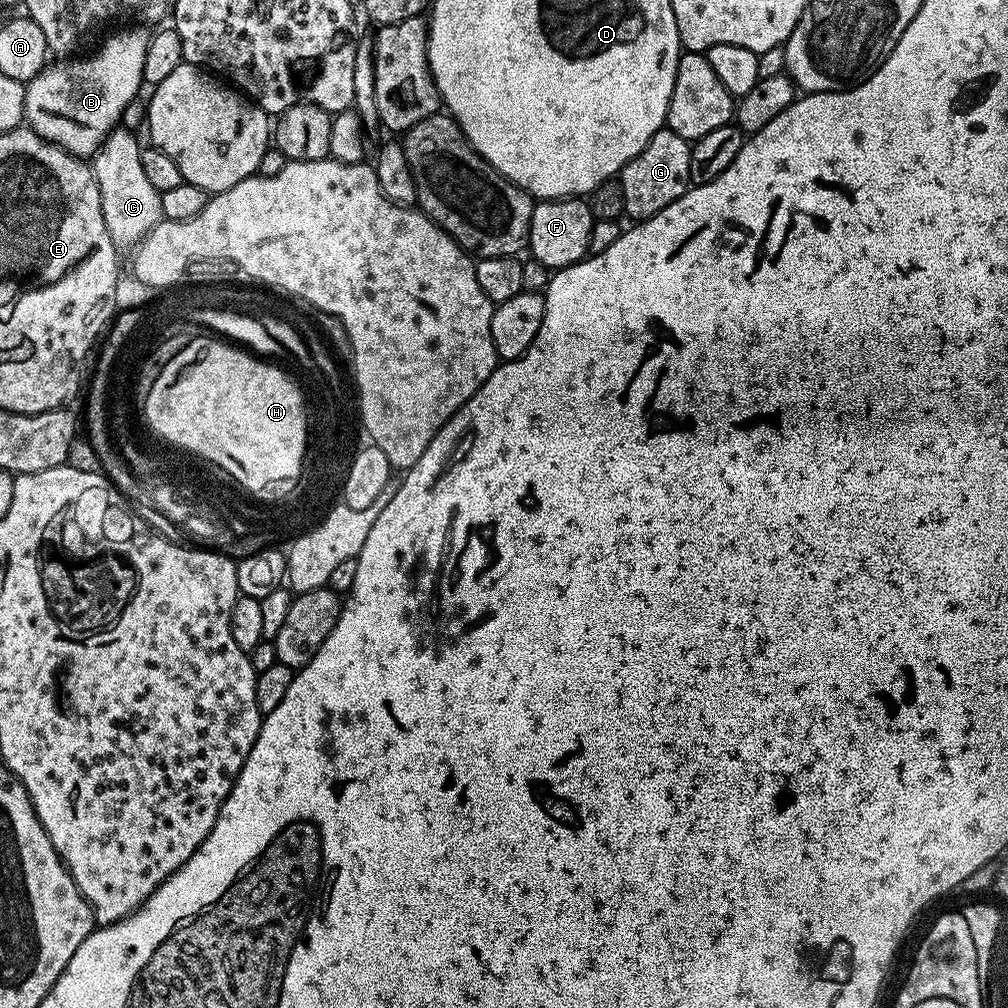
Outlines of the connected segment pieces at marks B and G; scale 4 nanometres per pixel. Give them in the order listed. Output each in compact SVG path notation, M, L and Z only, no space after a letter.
M144 26L125 28L128 28L125 32L106 37L104 45L93 56L49 63L34 79L27 81L23 115L27 127L71 156L91 158L96 155L105 136L121 123L123 111L140 96L144 84L149 29Z
M667 126L656 131L654 138L646 142L646 146L631 160L618 177L622 186L622 194L626 198L625 213L633 221L649 220L654 214L658 214L670 202L682 198L686 194L692 179L690 178L690 150L692 144L682 139L674 130Z

